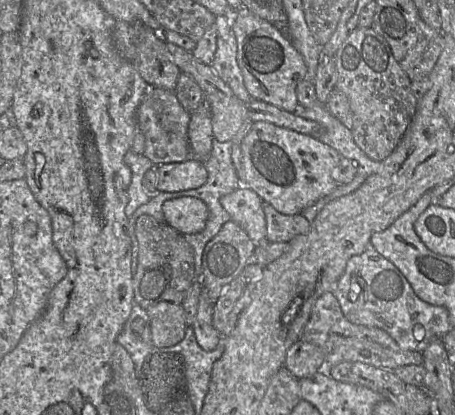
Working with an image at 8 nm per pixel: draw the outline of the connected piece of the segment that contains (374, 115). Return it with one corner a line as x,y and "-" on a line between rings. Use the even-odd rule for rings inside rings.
357,27
354,29
350,35
347,37
347,39
343,42
341,47
336,53
336,84
335,87
341,90
346,97
348,98
350,102
350,107
352,111
353,116
353,123
351,127
351,132
353,135
353,139
355,143
358,145
358,147
372,160
383,162
387,157
396,149
396,147
399,145
401,139
403,138
405,132
407,131
414,115
416,112
418,100
414,96
411,90
411,80
409,79
408,75
405,73
405,71
401,68
397,60
395,59
392,50
390,48
390,45
388,42
382,37
380,34
378,34
372,27
369,28
360,28

